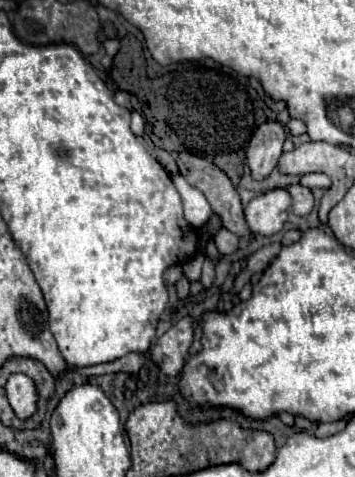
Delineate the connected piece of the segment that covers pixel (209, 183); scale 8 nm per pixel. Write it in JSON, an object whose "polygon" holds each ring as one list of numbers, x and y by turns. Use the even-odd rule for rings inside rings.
{"polygon":[[181,153,177,159,177,165,179,165,181,175,191,185,199,187,199,191,203,191,207,195,213,211,217,215,221,215,225,229,229,229,231,233,235,233,237,237,247,239,247,241,251,241,255,237,251,233,251,229,247,227,247,221,243,215,243,205,241,205,241,199,235,191,233,183,219,167,215,167,207,159,195,157,191,153]]}

